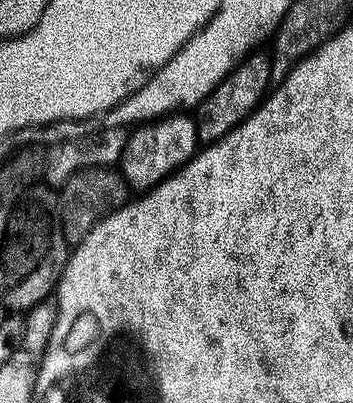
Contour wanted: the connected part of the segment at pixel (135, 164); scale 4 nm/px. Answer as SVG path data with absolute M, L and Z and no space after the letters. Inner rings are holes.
M188 114L162 116L158 120L133 127L127 133L125 149L122 150L118 163L118 171L133 193L151 192L176 169L184 167L197 151L195 119Z

